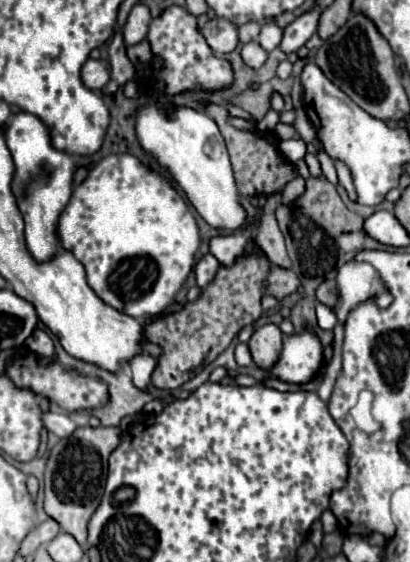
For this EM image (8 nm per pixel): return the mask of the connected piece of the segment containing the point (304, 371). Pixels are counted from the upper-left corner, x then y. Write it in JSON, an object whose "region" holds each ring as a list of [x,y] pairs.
{"region":[[[302,332],[284,338],[282,354],[270,372],[284,382],[302,384],[316,376],[320,364],[322,364],[322,346],[318,338],[310,332]]]}

